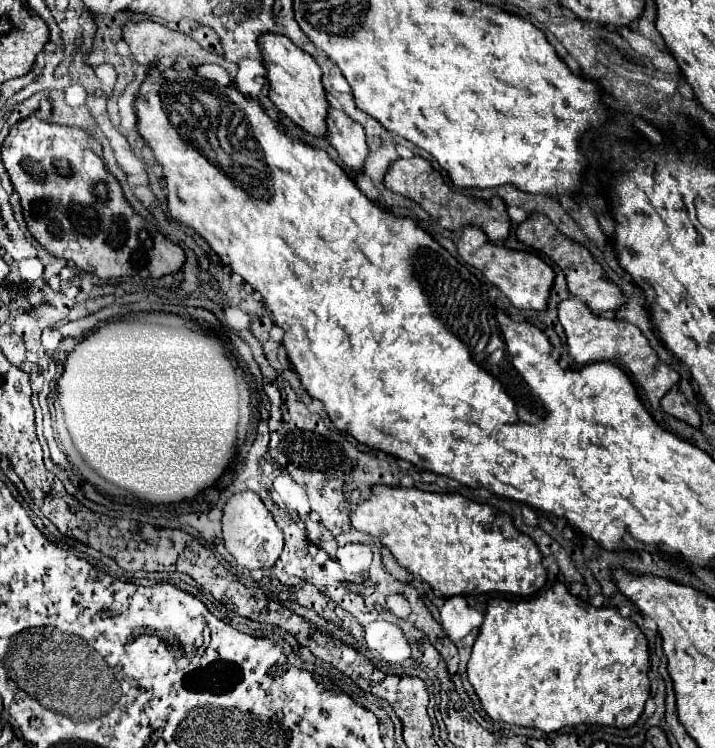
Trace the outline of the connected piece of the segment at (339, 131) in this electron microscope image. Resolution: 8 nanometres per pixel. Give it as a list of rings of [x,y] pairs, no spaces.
[[[330,108],[328,112],[328,142],[354,172],[362,172],[368,158],[364,128],[350,120],[342,110]]]

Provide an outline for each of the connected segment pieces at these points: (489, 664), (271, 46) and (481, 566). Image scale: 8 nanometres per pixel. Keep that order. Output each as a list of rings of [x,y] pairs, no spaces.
[[[556,582],[540,596],[528,600],[488,600],[484,624],[468,660],[468,680],[492,720],[532,726],[542,732],[554,732],[580,722],[628,728],[636,724],[650,696],[648,662],[646,636],[630,618],[620,616],[614,608],[594,608],[590,602],[570,594],[562,582]]]
[[[280,34],[260,36],[260,48],[264,56],[264,66],[268,70],[270,100],[276,104],[276,108],[284,116],[288,116],[304,132],[324,138],[326,136],[326,112],[330,104],[326,100],[320,66],[308,56],[308,52],[304,52],[290,38],[280,36]]]
[[[374,486],[368,500],[350,504],[350,524],[352,528],[378,536],[382,544],[392,552],[400,566],[414,572],[418,578],[428,582],[444,598],[456,594],[484,594],[500,592],[514,596],[532,596],[546,582],[546,568],[542,566],[542,554],[536,542],[516,530],[512,518],[488,504],[478,504],[462,494],[436,494],[418,488],[390,488]]]

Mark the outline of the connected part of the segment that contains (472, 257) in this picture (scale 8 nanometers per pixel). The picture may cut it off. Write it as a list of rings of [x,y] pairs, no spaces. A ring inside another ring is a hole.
[[[466,226],[462,236],[456,240],[458,246],[458,254],[460,258],[478,268],[498,290],[502,290],[506,294],[506,298],[514,304],[514,308],[520,310],[546,310],[548,306],[548,296],[554,284],[554,270],[536,254],[530,252],[520,252],[520,250],[508,250],[504,246],[496,246],[490,244],[486,240],[486,234],[480,228],[474,226]]]

